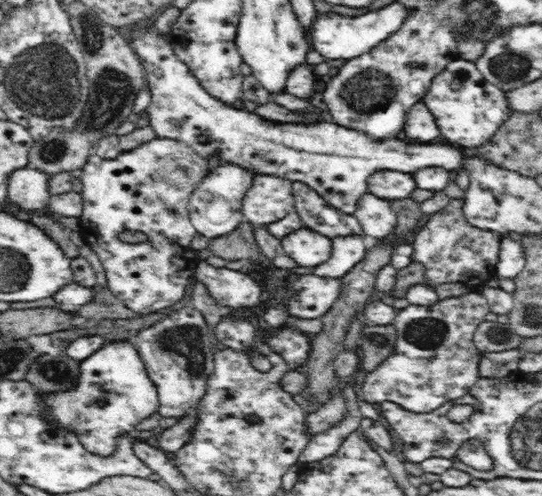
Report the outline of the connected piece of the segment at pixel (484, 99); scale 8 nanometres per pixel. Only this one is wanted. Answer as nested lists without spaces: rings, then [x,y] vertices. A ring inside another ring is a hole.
[[[461,58],[432,78],[422,101],[435,117],[441,141],[469,152],[492,140],[512,113],[506,93],[487,82],[474,62]]]

